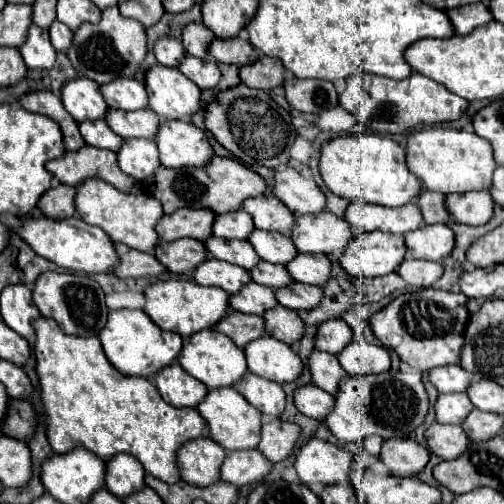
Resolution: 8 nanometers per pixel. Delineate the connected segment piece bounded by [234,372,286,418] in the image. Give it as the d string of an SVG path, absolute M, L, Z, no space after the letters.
M248 372L244 382L238 382L234 388L244 394L244 398L266 416L278 418L286 408L286 394L282 386L272 380L258 378L252 372Z

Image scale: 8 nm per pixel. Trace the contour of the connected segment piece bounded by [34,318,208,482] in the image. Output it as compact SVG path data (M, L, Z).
M38 318L34 322L36 342L36 372L40 376L42 400L48 416L48 440L56 454L66 454L76 446L82 446L102 458L104 462L114 458L116 454L132 454L140 460L144 470L164 482L180 482L180 466L178 466L178 450L196 438L202 438L206 432L206 420L194 408L176 408L162 400L156 384L144 378L128 378L110 366L108 358L102 352L102 344L98 338L78 338L66 336L56 322L50 318Z

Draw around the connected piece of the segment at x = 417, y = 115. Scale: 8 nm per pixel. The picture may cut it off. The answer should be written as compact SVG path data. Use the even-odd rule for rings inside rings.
M418 72L400 82L376 74L356 74L346 80L346 90L340 94L340 106L352 112L354 118L374 134L406 134L418 126L454 122L468 110L464 98Z

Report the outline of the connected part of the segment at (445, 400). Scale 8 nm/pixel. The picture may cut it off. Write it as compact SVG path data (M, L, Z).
M440 394L434 408L440 424L462 424L464 418L474 410L468 394Z

